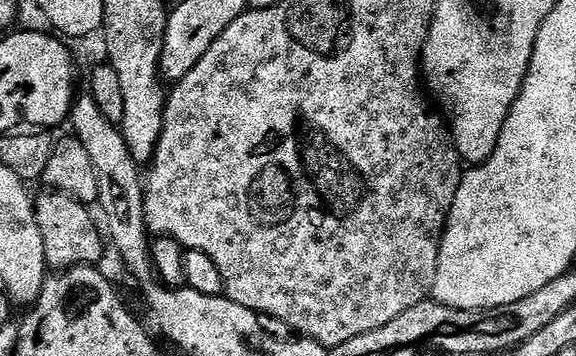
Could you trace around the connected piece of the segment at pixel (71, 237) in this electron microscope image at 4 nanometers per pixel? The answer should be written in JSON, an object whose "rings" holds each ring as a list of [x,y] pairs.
{"rings":[[[43,190],[40,196],[34,197],[34,201],[37,230],[41,230],[41,238],[45,242],[48,269],[66,270],[100,263],[98,260],[103,256],[105,236],[100,225],[99,228],[95,225],[95,220],[87,209],[90,207],[84,201],[54,190]]]}

